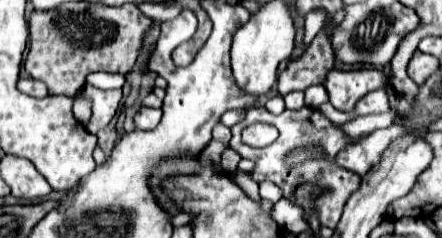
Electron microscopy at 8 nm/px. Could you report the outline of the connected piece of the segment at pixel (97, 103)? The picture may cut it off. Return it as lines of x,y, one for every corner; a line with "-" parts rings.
89,84
75,96
77,98
87,98
91,102
91,110
93,110
93,116
91,116
91,124
89,124
89,132
97,134
99,128
107,126
117,108
119,108
119,102
121,102
121,90
93,90

